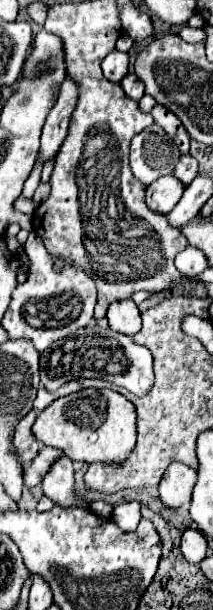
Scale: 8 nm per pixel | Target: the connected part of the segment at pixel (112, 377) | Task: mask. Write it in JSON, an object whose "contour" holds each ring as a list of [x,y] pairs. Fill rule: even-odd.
{"contour":[[[98,325],[82,327],[76,331],[76,335],[68,335],[68,339],[60,339],[40,353],[40,381],[46,391],[52,393],[72,379],[88,377],[126,387],[134,395],[146,395],[154,383],[152,353],[146,347],[134,343],[130,337],[112,329],[102,329]]]}

